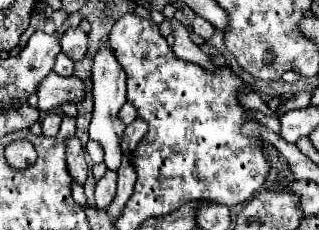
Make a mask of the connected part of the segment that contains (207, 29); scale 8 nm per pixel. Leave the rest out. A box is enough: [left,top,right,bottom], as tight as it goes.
[191,17,215,39]

